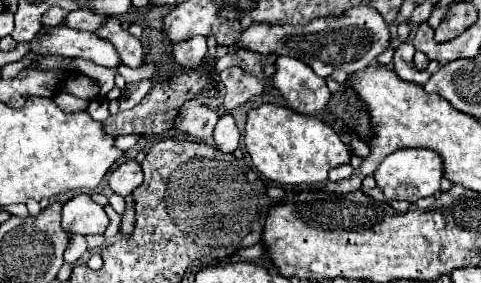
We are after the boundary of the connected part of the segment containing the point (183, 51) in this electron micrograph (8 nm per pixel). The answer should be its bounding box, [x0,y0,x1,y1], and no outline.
[174,37,206,67]

